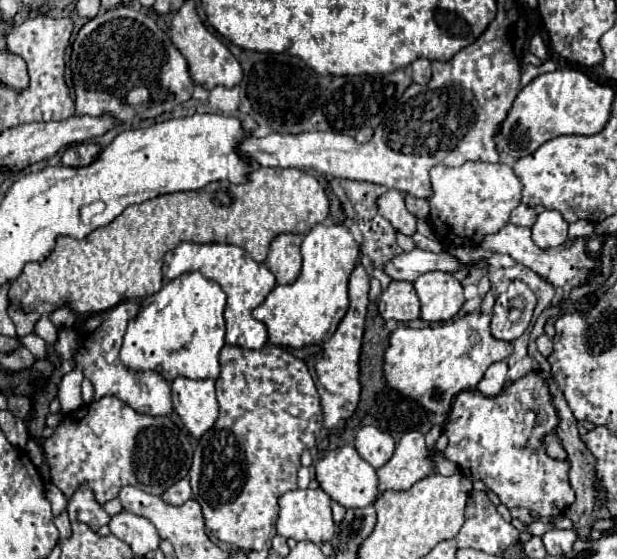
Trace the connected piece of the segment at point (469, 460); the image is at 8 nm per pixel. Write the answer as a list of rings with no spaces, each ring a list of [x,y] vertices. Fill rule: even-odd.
[[[529,371],[495,397],[485,397],[479,391],[463,391],[455,397],[443,427],[449,437],[445,457],[455,461],[467,479],[485,481],[507,509],[527,507],[539,517],[557,517],[575,501],[575,491],[569,483],[569,459],[549,457],[543,443],[545,435],[553,433],[557,425],[559,415],[553,407],[549,383],[541,371]],[[527,415],[547,417],[545,421],[535,421],[527,431]]]

